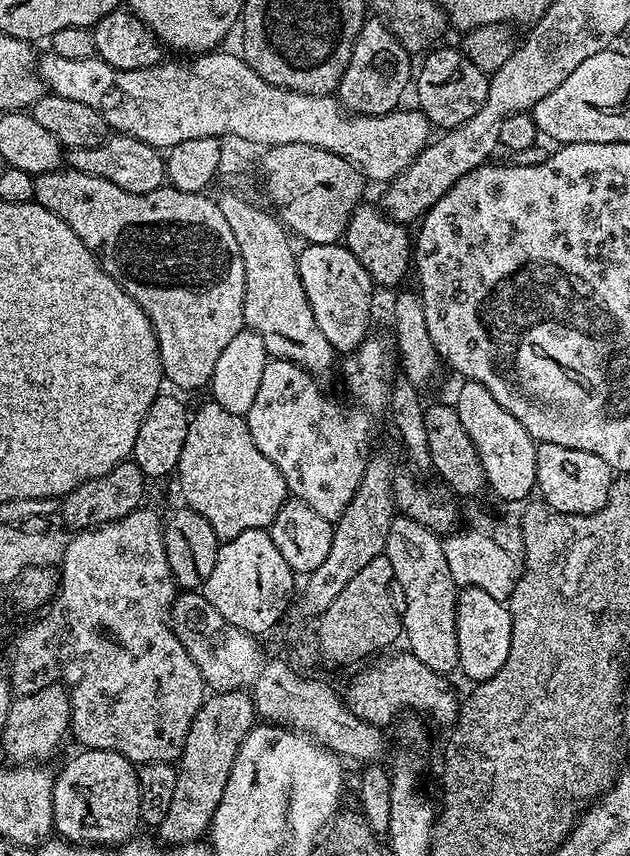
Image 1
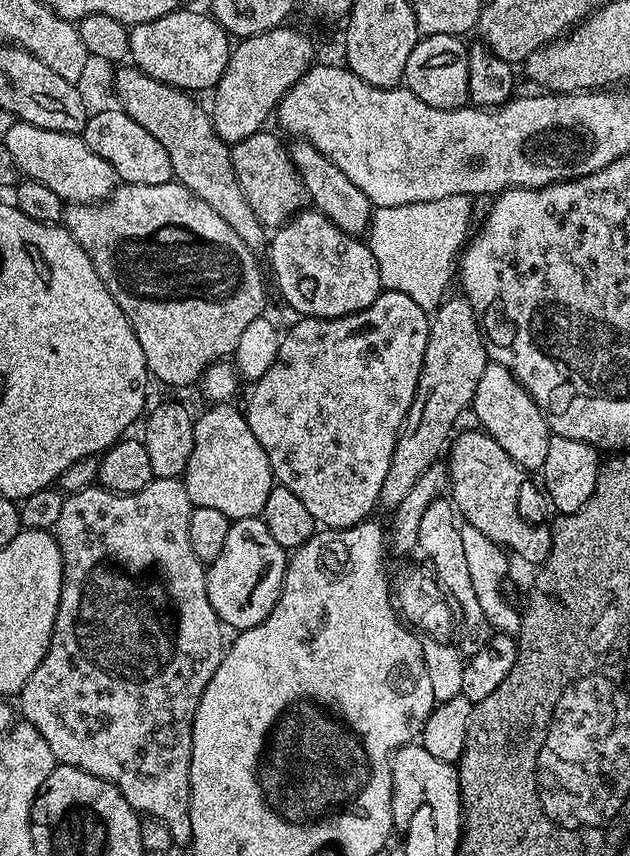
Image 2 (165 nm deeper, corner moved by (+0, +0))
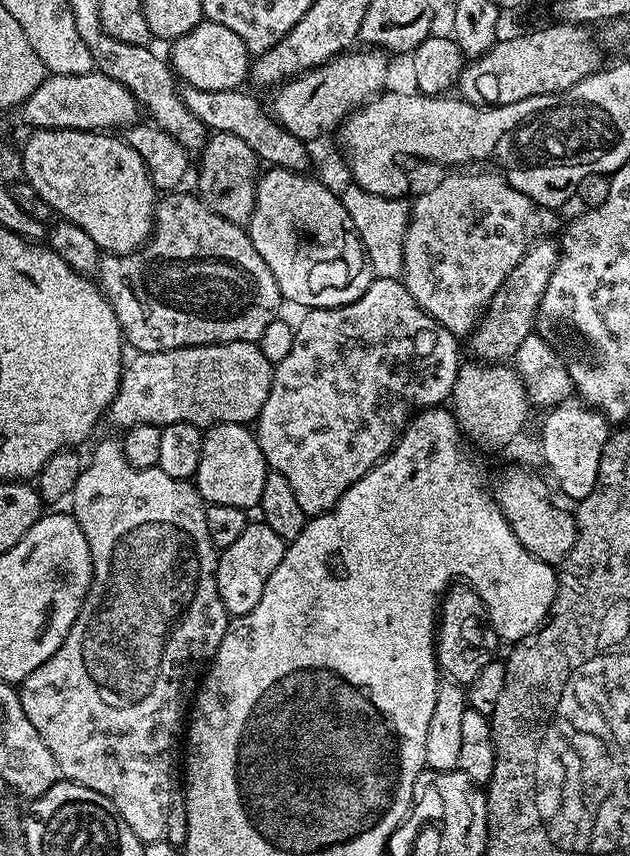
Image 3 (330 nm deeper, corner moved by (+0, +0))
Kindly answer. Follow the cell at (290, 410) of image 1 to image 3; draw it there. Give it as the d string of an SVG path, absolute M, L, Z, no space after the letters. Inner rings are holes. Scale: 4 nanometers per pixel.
M373 279L372 285L368 287L366 294L362 294L362 298L337 308L314 308L305 311L303 316L304 321L300 325L298 323L295 325L293 345L290 347L289 354L274 364L270 392L255 421L254 431L256 441L260 444L269 469L282 474L282 478L286 478L286 482L290 482L298 506L302 506L305 517L311 518L320 516L323 512L328 512L333 508L342 498L342 494L346 494L346 490L350 490L350 486L354 486L354 482L358 482L358 478L365 476L380 459L387 456L392 451L398 437L404 433L404 427L417 412L443 405L451 397L462 357L460 357L461 341L458 337L450 330L446 330L446 326L442 326L434 318L430 318L430 314L426 314L426 310L422 310L422 306L418 306L418 302L414 302L410 290L406 290L403 279Z

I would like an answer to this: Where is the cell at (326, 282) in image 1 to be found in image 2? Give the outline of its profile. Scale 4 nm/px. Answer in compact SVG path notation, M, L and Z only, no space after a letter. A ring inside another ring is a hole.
M301 210L292 219L287 220L281 228L271 233L266 244L268 264L272 267L272 276L276 279L276 288L280 296L301 317L317 316L318 318L338 318L349 316L374 302L382 291L378 262L363 239L346 234L330 222L321 212Z

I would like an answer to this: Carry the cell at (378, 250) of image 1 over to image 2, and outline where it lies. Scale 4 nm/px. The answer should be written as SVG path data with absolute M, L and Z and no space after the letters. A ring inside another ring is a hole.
M296 138L291 143L287 145L288 157L294 162L294 166L302 178L311 207L315 211L321 212L326 218L330 218L330 222L334 222L334 226L338 226L338 230L342 230L346 234L359 237L361 234L367 233L368 225L372 223L374 205L366 198L366 194L362 194L362 190L358 190L358 186L354 186L354 182L350 182L350 178L346 178L346 174L342 174L342 170L338 170L338 166L334 166L334 162L330 162L330 158L322 155L309 140Z

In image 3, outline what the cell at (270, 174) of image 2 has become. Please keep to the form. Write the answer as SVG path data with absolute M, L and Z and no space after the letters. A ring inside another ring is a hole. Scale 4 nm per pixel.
M212 132L208 141L198 154L200 169L195 169L195 191L206 207L214 210L222 218L241 226L247 225L250 214L254 210L254 198L256 197L256 182L258 179L258 161L254 150L237 138L234 134L225 132Z

